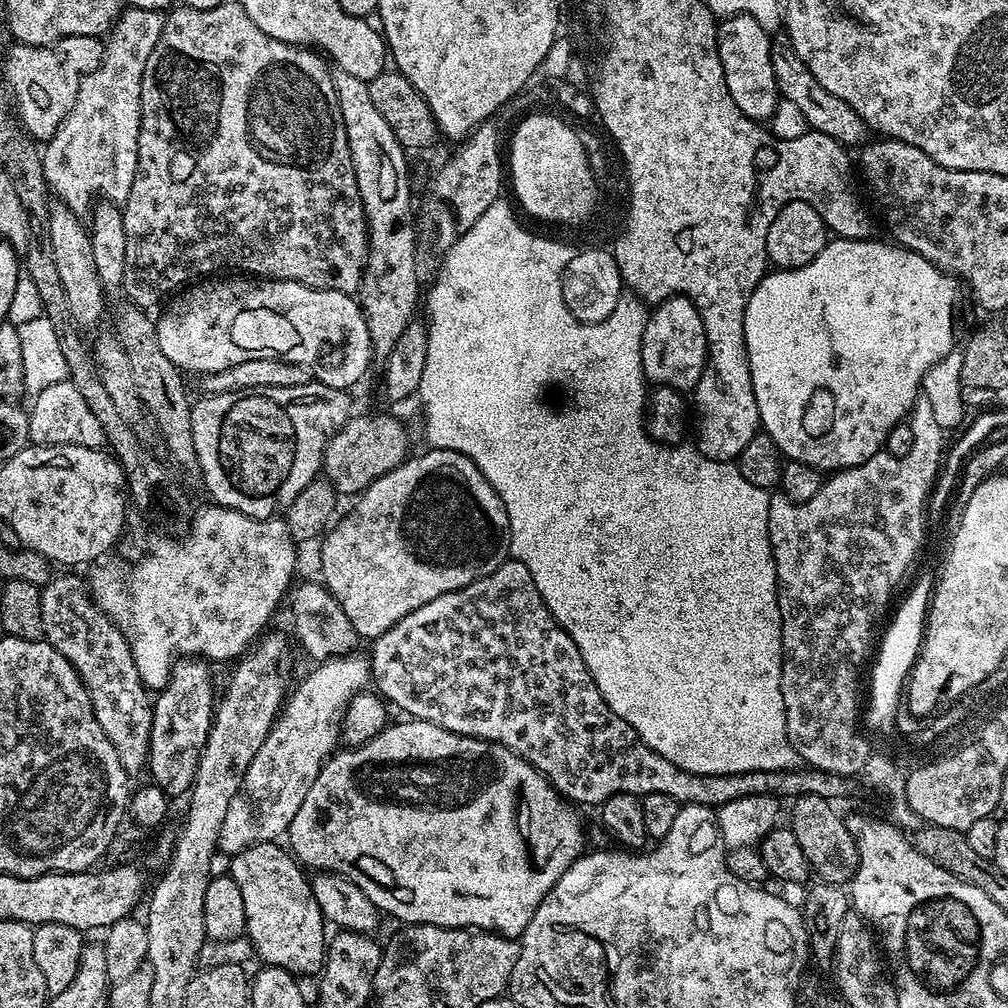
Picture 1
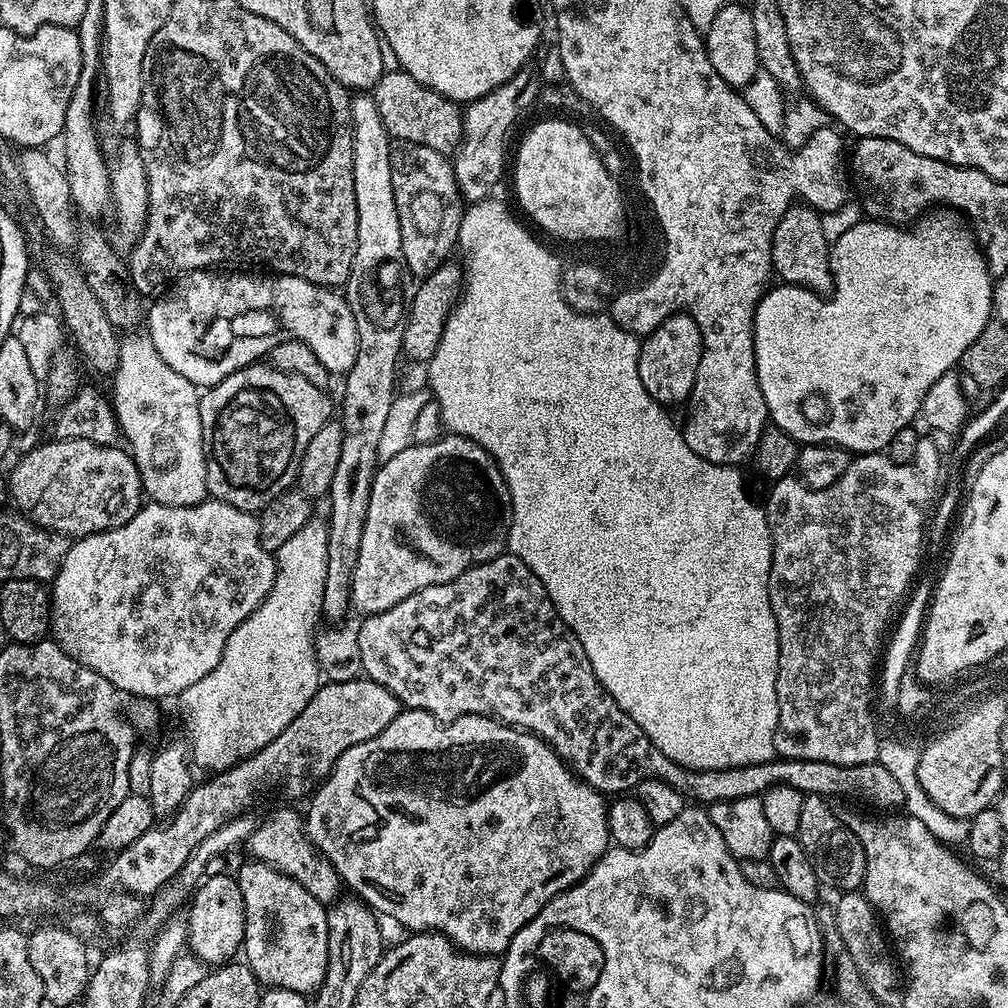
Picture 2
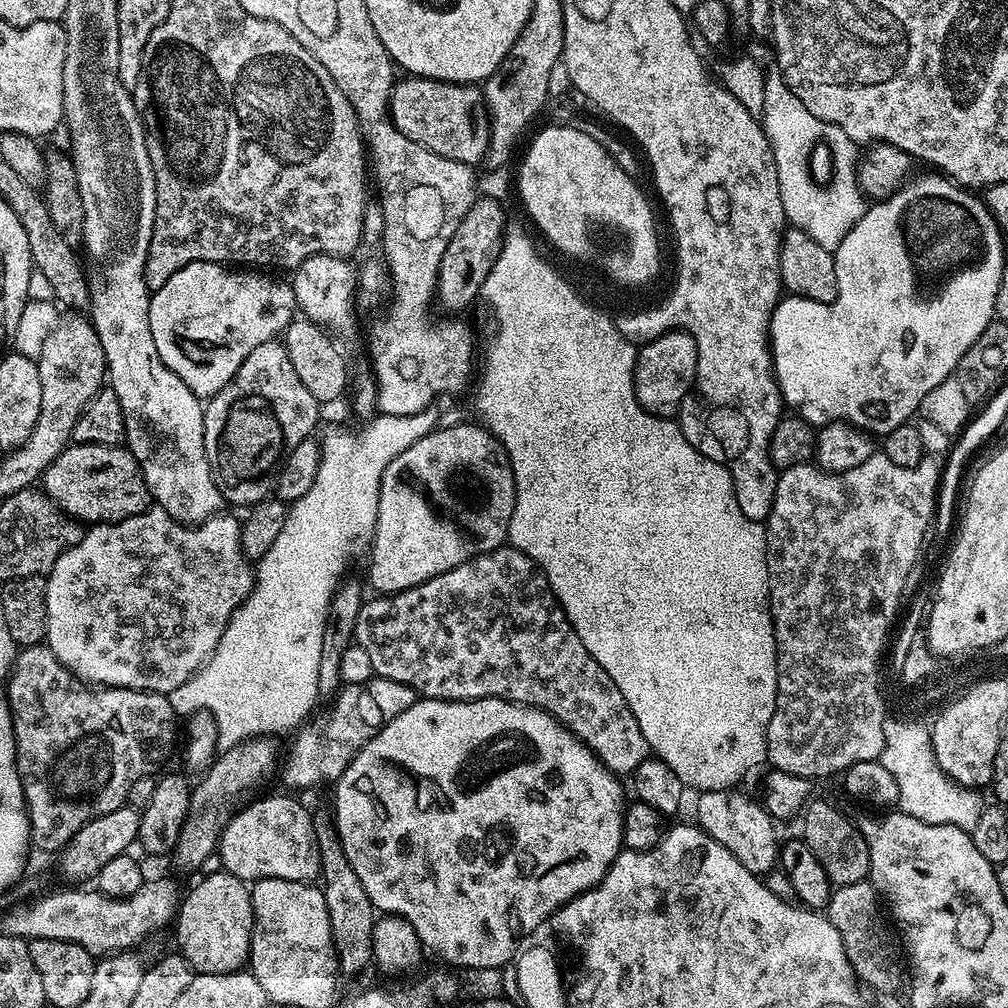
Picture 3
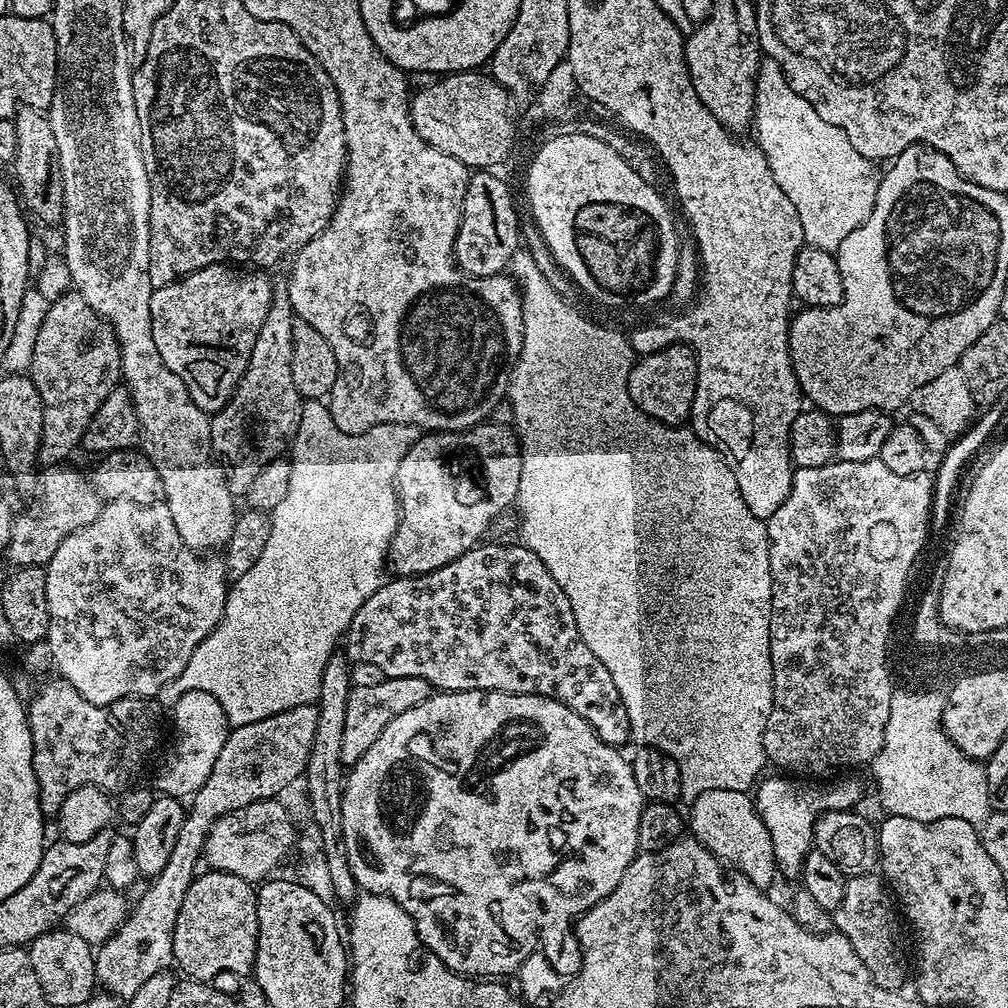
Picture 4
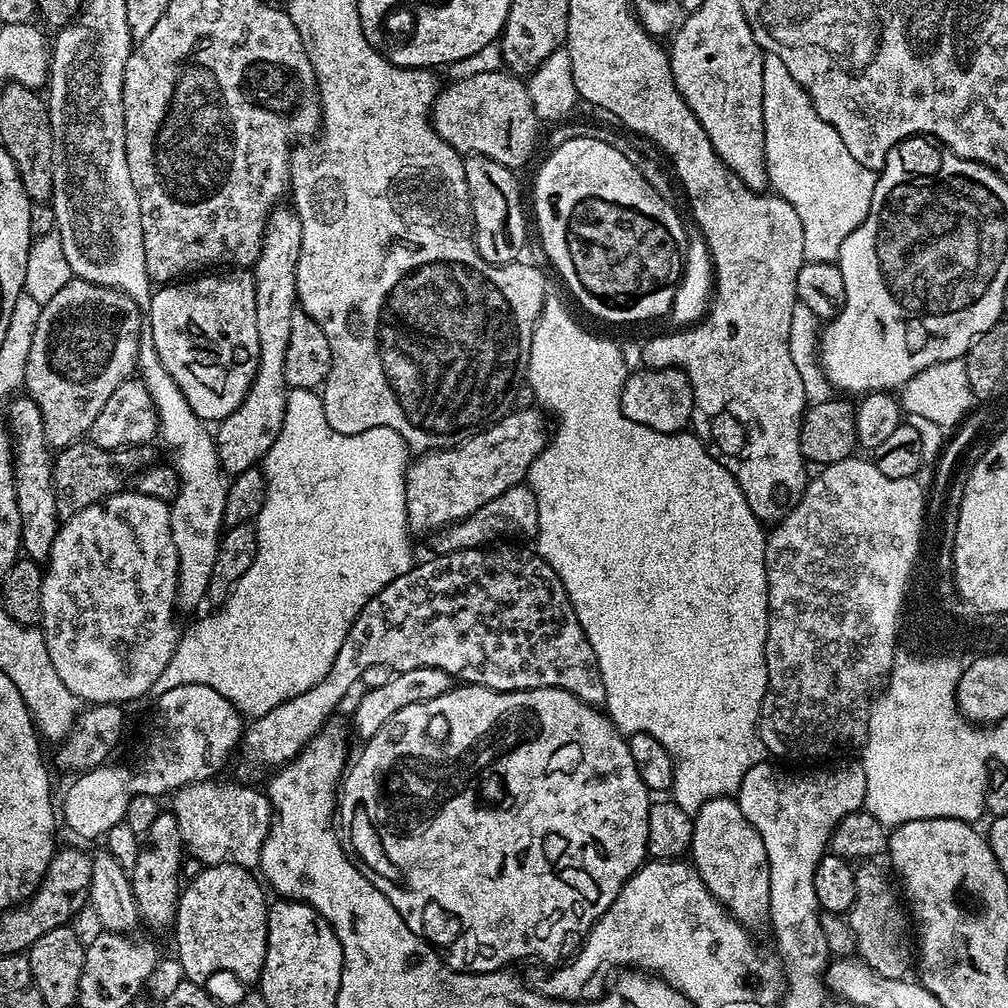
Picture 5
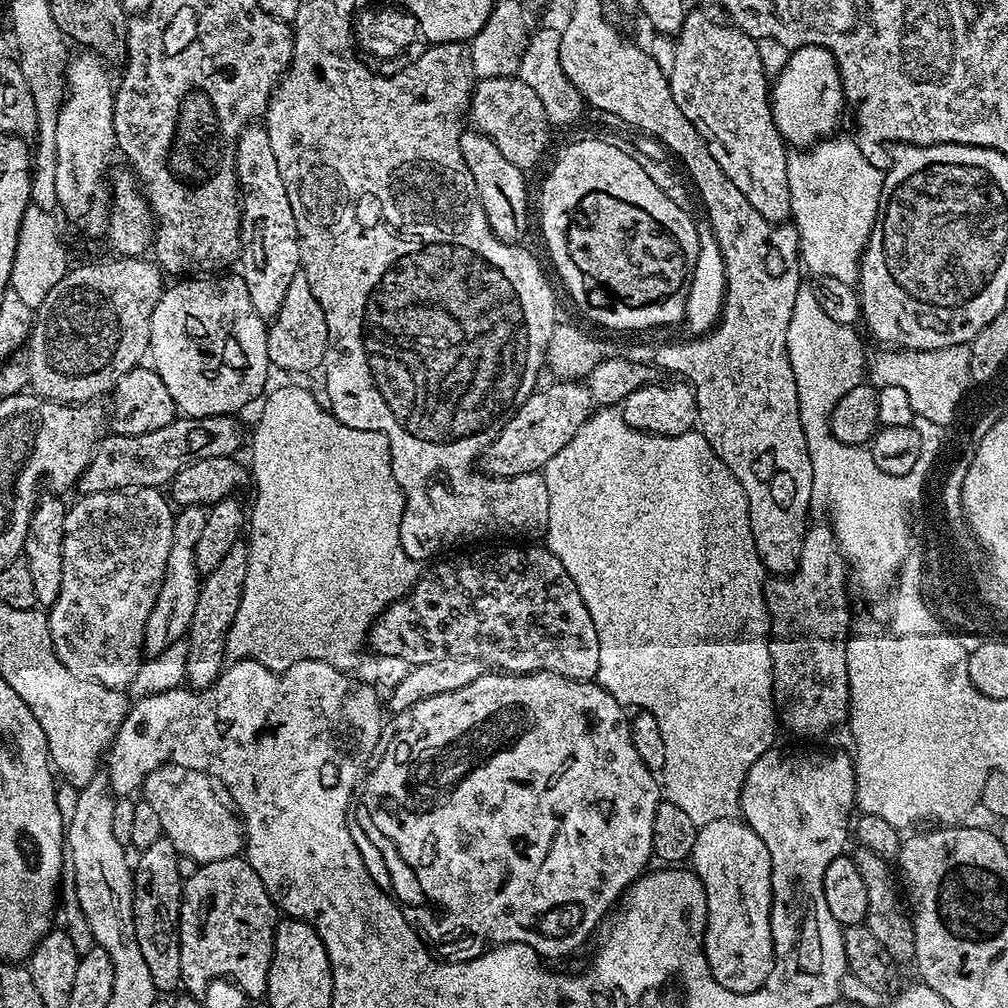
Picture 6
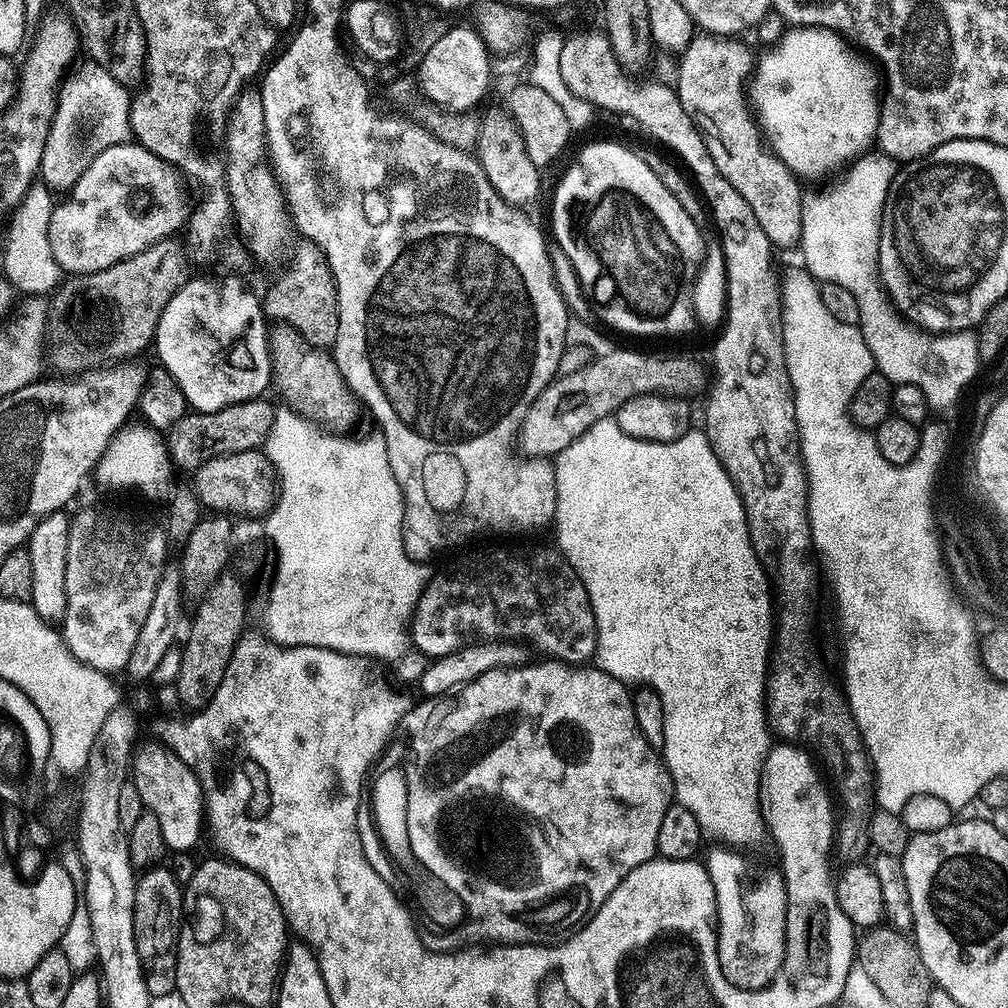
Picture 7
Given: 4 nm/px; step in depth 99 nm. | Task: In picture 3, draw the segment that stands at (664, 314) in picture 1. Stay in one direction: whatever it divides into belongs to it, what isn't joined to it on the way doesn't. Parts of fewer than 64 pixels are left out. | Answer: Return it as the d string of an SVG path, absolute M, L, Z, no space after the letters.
M677 330L654 338L636 353L636 368L632 371L636 400L651 416L675 417L696 382L697 366L698 346L689 332Z

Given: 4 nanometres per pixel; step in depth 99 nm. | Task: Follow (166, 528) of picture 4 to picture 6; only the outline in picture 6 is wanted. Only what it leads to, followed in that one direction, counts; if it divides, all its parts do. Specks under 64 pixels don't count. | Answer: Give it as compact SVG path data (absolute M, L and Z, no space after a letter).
M138 488L135 490L125 490L123 492L95 492L89 496L81 495L80 501L76 505L69 507L64 514L64 537L62 538L62 590L58 590L58 598L47 609L48 629L50 630L50 638L52 639L52 648L56 652L56 657L62 662L62 666L66 666L68 672L81 676L84 680L93 680L95 684L101 684L107 688L115 688L117 690L127 689L130 682L134 682L134 674L138 674L140 665L145 659L144 655L144 635L146 634L146 620L150 618L150 610L154 610L154 602L158 598L158 590L162 590L162 578L166 574L166 558L170 554L170 542L172 541L172 522L174 519L174 508L170 503L169 497L158 488Z

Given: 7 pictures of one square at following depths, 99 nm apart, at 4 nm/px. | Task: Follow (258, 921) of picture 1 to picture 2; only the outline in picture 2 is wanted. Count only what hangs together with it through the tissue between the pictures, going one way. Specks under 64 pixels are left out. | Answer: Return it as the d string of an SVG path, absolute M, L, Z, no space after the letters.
M249 859L247 863L241 866L240 872L237 871L235 873L238 886L242 890L242 902L244 903L243 959L246 961L250 971L256 975L257 980L260 981L265 989L281 988L282 990L294 990L295 992L303 992L305 994L315 994L326 978L326 966L328 965L328 908L320 904L318 898L314 898L314 894L310 894L310 890L306 890L306 886L302 886L294 878L290 878L285 872L280 872L273 865L264 864L261 860L254 859Z

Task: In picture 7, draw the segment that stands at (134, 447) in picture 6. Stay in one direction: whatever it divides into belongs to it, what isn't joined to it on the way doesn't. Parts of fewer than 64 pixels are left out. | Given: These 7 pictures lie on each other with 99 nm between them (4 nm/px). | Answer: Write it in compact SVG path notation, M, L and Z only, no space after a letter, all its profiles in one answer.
M257 398L226 406L217 412L193 411L186 414L166 432L166 443L173 465L177 469L195 470L201 468L207 460L219 456L257 451L267 441L276 418L276 408L268 405L266 401L267 399Z

